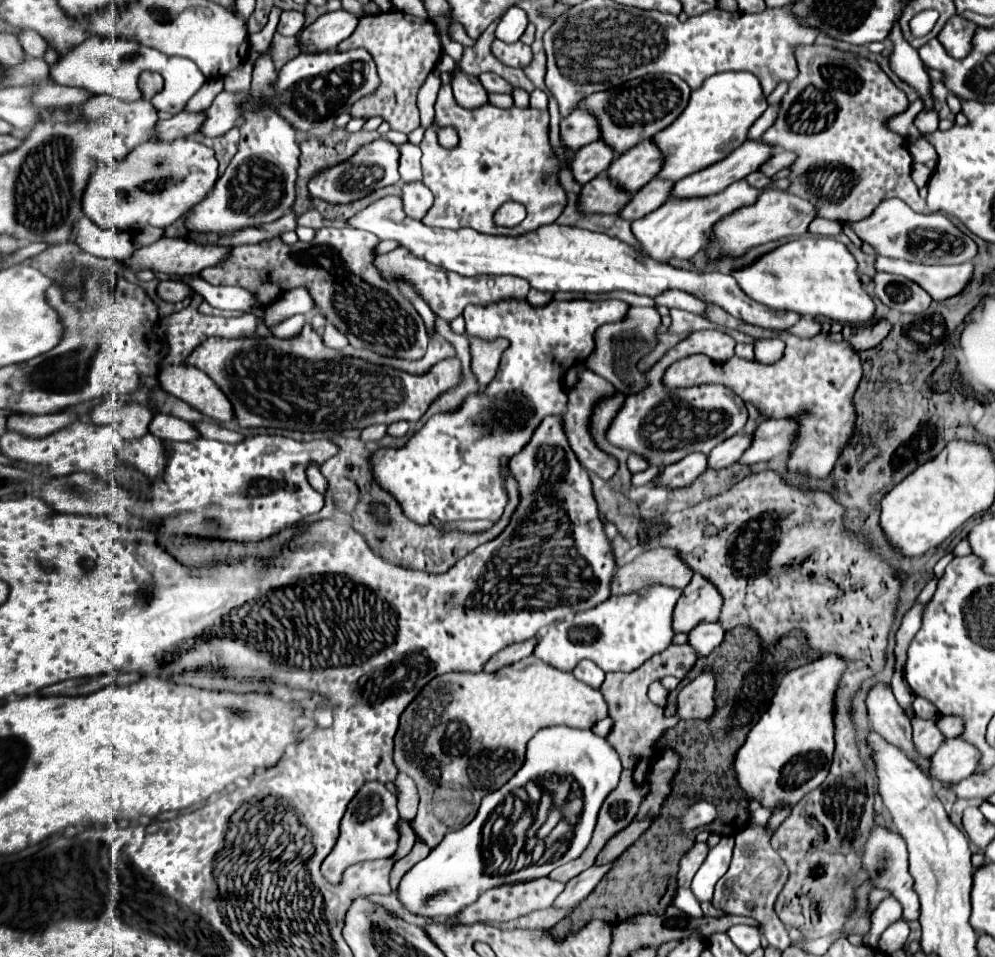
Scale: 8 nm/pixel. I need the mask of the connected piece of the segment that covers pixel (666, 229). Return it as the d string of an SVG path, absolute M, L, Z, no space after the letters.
M738 180L726 190L700 196L700 198L676 198L670 196L658 210L650 212L648 216L632 222L632 232L642 244L642 252L656 258L656 260L670 260L670 258L692 258L712 236L712 228L724 216L736 212L742 206L750 206L758 200L760 190L750 186L746 180Z

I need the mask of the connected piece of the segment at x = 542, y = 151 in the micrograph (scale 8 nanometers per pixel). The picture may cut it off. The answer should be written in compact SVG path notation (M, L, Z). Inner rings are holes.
M446 84L440 88L438 100L436 100L436 118L432 128L426 130L424 140L420 142L422 148L422 182L432 190L434 204L428 210L428 214L422 218L426 226L432 228L472 228L482 234L502 234L502 236L520 236L526 232L532 232L544 224L554 224L556 218L566 208L566 192L558 182L558 158L552 150L549 136L550 115L548 110L528 108L496 108L492 104L482 104L480 108L462 108L454 96L452 88ZM452 126L458 132L458 146L456 148L444 148L438 144L436 132L440 128ZM508 202L520 202L524 204L528 216L526 220L516 228L504 228L494 224L496 210Z

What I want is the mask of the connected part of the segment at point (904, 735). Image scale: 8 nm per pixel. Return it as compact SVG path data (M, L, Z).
M876 684L866 700L872 728L890 744L906 752L906 756L918 764L924 772L930 770L930 758L922 758L912 742L912 726L906 712L898 706L890 686Z

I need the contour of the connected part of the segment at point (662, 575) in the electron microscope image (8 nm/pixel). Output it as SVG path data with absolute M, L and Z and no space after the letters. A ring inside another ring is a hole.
M656 546L642 552L634 562L618 568L612 582L612 594L640 592L654 582L672 588L686 588L690 578L692 570L674 548Z

